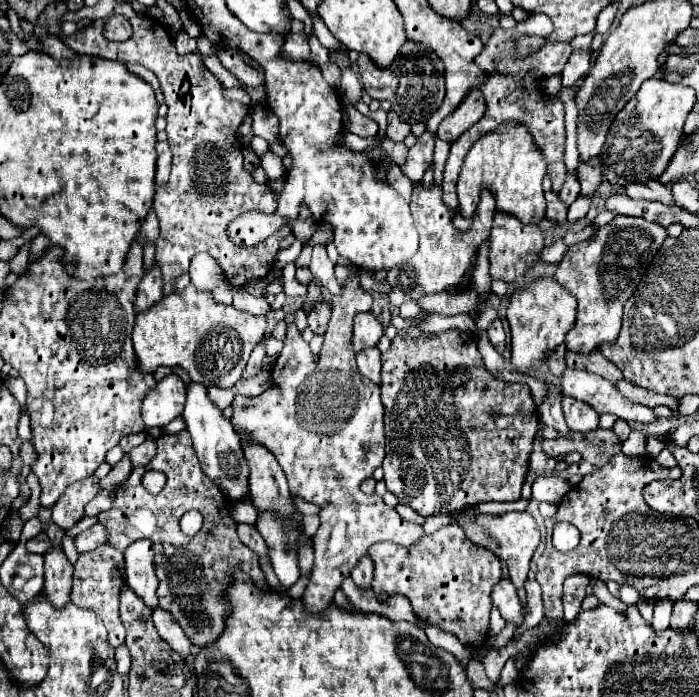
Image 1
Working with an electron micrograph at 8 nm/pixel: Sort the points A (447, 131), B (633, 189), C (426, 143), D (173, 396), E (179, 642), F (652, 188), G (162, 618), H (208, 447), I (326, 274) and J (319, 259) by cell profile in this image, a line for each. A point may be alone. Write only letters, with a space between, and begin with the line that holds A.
A
B F
C
D
E G
H
I J

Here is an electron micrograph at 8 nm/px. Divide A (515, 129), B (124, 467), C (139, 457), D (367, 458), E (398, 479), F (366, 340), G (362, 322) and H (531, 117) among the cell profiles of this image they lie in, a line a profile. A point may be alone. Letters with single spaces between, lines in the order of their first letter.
A
B
C
D
E
F G
H

